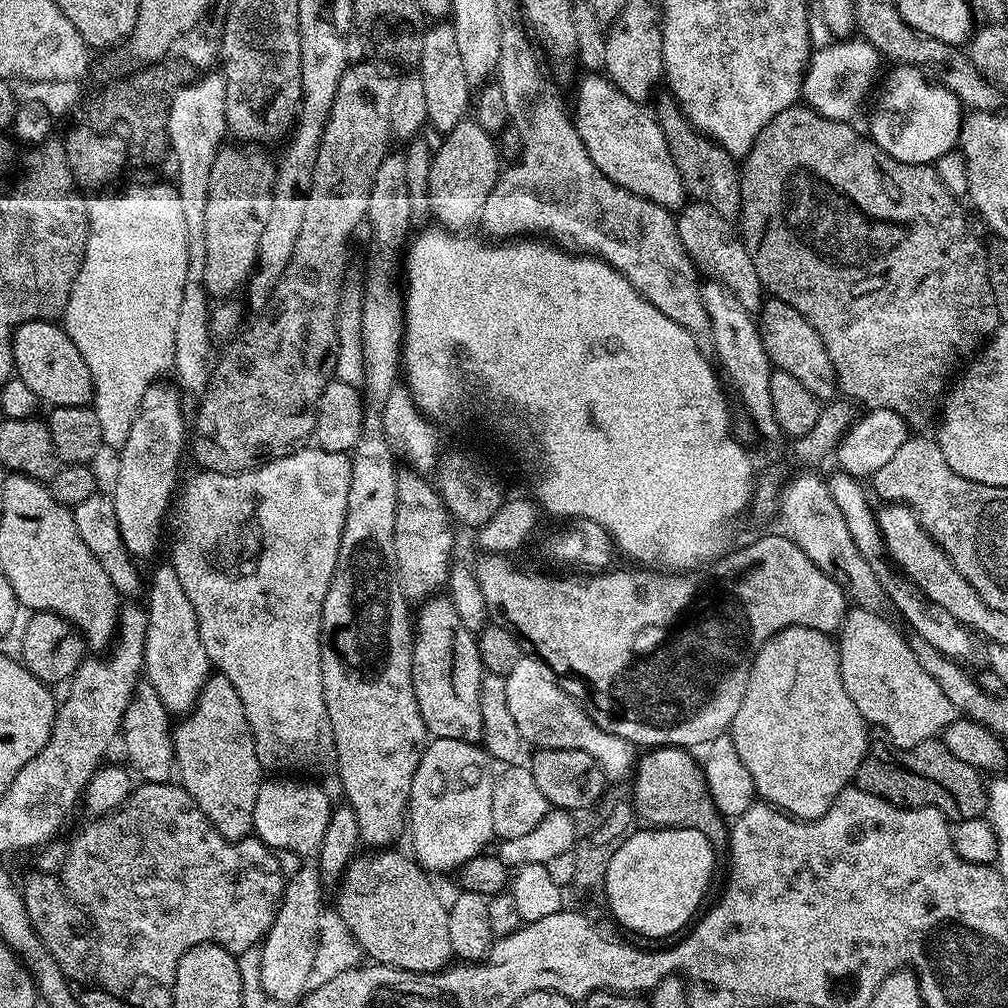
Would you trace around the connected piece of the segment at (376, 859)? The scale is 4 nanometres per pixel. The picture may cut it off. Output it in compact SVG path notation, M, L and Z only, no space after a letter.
M387 848L381 850L374 850L371 852L365 852L366 854L359 857L353 857L344 871L341 873L338 888L338 894L336 896L336 903L334 903L335 909L340 914L341 918L347 924L348 929L355 938L357 944L360 945L361 951L371 960L378 964L388 965L391 968L410 970L411 972L437 972L442 968L449 965L452 955L452 947L450 946L449 936L449 918L448 909L445 901L442 902L439 894L436 892L433 884L430 882L429 873L421 868L416 863L413 857L408 857L400 852L394 852L394 849Z

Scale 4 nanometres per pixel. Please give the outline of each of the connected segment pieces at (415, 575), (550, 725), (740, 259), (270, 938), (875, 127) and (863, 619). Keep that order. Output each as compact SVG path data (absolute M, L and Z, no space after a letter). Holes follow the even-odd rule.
M419 471L396 473L396 509L394 510L394 563L396 583L409 601L423 601L447 585L452 556L452 528L448 509L440 493L427 484Z
M524 654L514 662L513 668L504 676L506 690L506 707L518 734L525 745L533 749L565 748L582 750L598 762L601 773L609 781L620 782L633 771L638 759L637 749L626 738L610 734L592 721L583 708L560 689L559 683L546 671L544 664L535 655ZM533 744L533 745L532 745ZM628 772L628 773L627 773Z
M695 202L685 203L676 216L680 245L684 247L693 265L700 267L701 264L712 275L709 277L715 278L730 290L730 294L734 294L741 307L747 310L759 309L762 285L754 270L754 262L750 262L750 254L744 248L744 241L740 239L737 229L728 224L731 223L710 206Z
M304 864L285 881L276 914L261 941L260 980L265 995L286 1004L297 1003L305 993L306 975L312 964L317 940L317 921L322 909L322 873L315 864Z
M896 64L893 69L888 77L883 77L884 89L872 112L870 138L898 162L935 165L936 160L953 151L960 143L961 102L957 96L950 94L950 90L914 66Z
M859 606L853 607L845 615L838 633L838 653L840 659L840 677L846 694L850 694L850 702L858 706L865 721L869 725L881 728L893 748L913 748L922 742L939 737L948 724L957 720L958 713L954 702L942 694L938 682L930 678L922 670L916 655L912 653L911 645L900 637L900 632L894 625L883 620L885 617L877 612L870 612Z

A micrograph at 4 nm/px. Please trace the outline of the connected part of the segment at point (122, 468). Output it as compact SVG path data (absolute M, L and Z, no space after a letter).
M163 383L151 384L146 394L142 394L130 434L126 434L126 442L118 449L120 461L116 464L116 485L110 489L118 530L133 558L155 554L156 527L164 516L164 507L167 504L169 507L173 499L178 486L176 475L180 472L180 455L186 452L184 408L180 405L182 396L175 387L167 388Z

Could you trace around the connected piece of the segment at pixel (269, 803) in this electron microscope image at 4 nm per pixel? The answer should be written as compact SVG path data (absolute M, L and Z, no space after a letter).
M272 776L261 781L255 796L253 833L269 848L294 852L302 858L319 857L322 835L332 809L327 794L316 782L294 776Z

